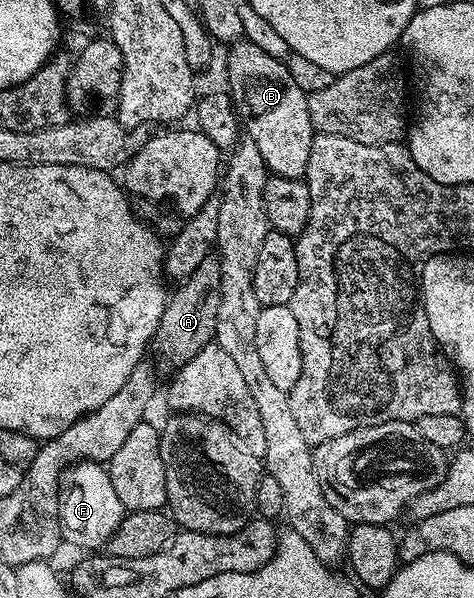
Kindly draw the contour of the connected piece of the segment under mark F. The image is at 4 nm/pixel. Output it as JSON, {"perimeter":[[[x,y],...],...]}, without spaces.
{"perimeter":[[[76,462],[63,471],[59,484],[59,529],[64,543],[99,548],[111,539],[121,524],[125,511],[107,475],[106,465],[98,462]]]}

